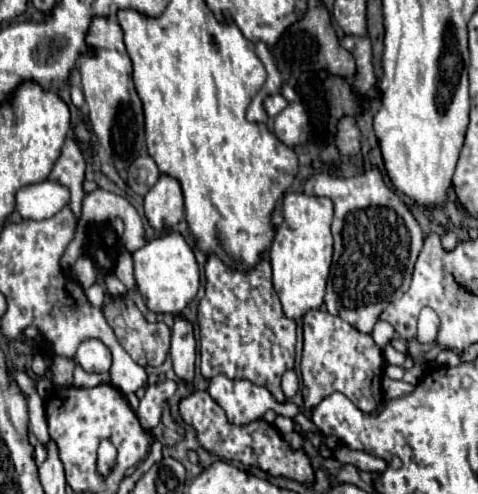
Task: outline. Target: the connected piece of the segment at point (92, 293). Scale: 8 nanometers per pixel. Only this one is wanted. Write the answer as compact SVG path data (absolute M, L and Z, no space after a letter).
M94 283L92 287L88 287L88 289L86 289L86 297L88 297L88 301L90 301L92 305L96 305L96 307L102 307L105 297L104 288L100 287L98 283Z

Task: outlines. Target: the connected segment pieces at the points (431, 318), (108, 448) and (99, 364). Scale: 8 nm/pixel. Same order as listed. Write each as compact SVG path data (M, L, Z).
M422 309L420 313L420 343L432 345L438 333L438 315L432 309Z
M106 441L106 445L102 443L100 445L100 453L98 453L98 467L102 473L106 473L110 469L110 465L114 465L114 459L116 459L116 449Z
M88 339L88 341L80 343L76 361L88 373L106 373L106 371L110 371L112 355L110 355L110 349L102 341Z

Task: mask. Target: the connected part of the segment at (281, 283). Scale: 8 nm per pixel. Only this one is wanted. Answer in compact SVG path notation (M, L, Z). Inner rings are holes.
M286 193L282 201L284 223L278 227L270 247L272 283L280 297L284 315L290 319L304 317L306 311L324 303L326 281L332 263L332 201L326 197L310 197L306 193Z

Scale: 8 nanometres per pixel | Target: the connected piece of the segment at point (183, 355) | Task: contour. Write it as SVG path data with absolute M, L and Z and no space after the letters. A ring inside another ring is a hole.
M176 315L172 327L172 345L170 357L174 363L174 371L184 381L194 377L194 361L196 361L196 339L194 339L194 325L186 319Z

